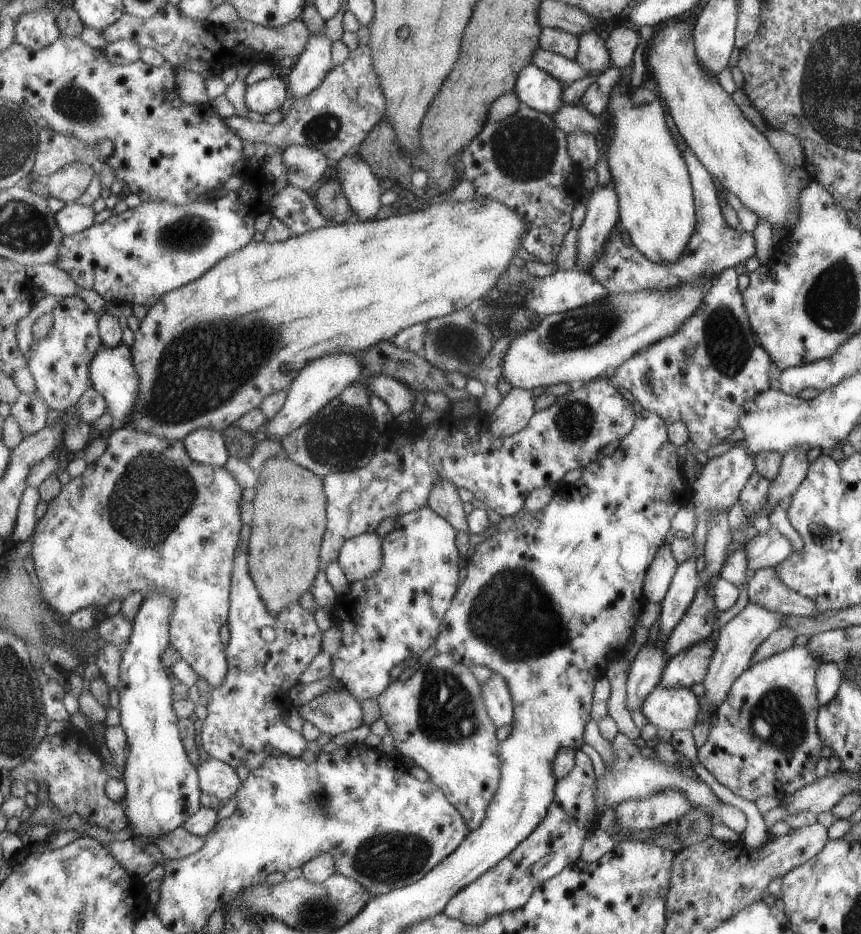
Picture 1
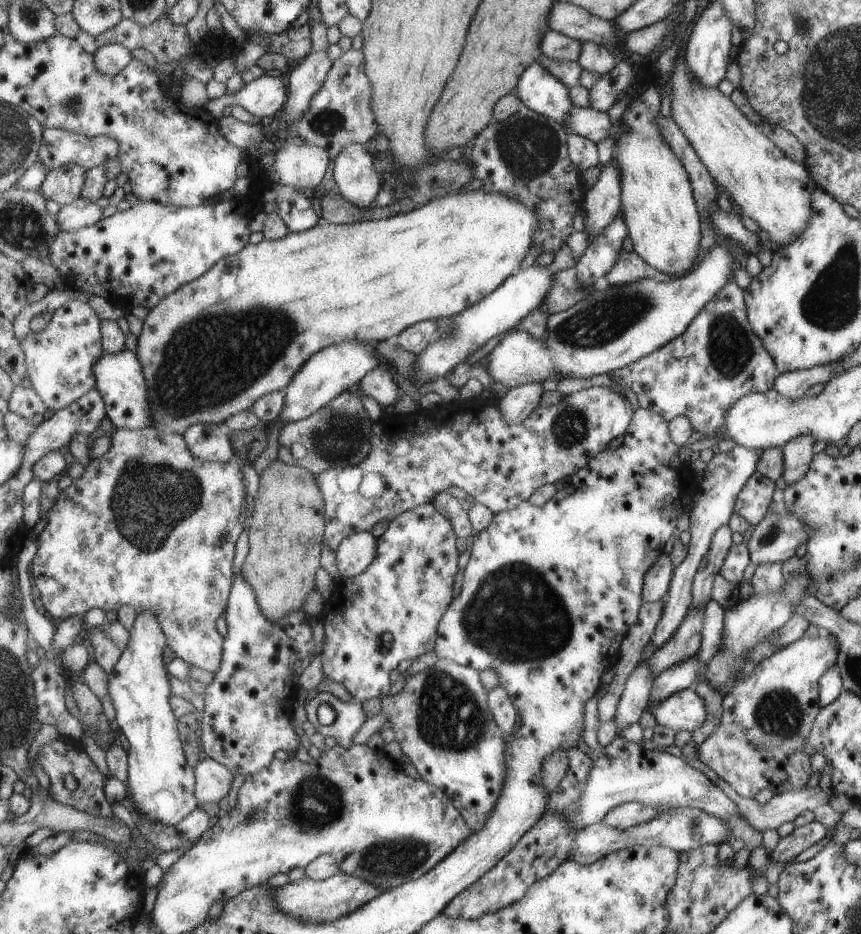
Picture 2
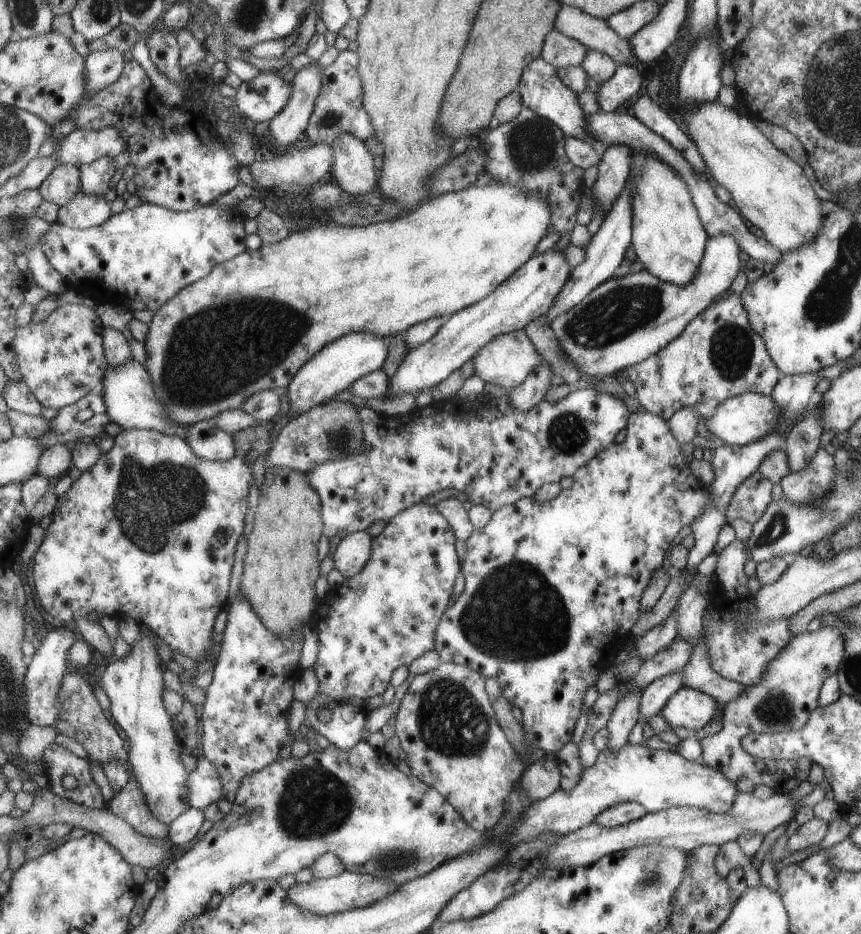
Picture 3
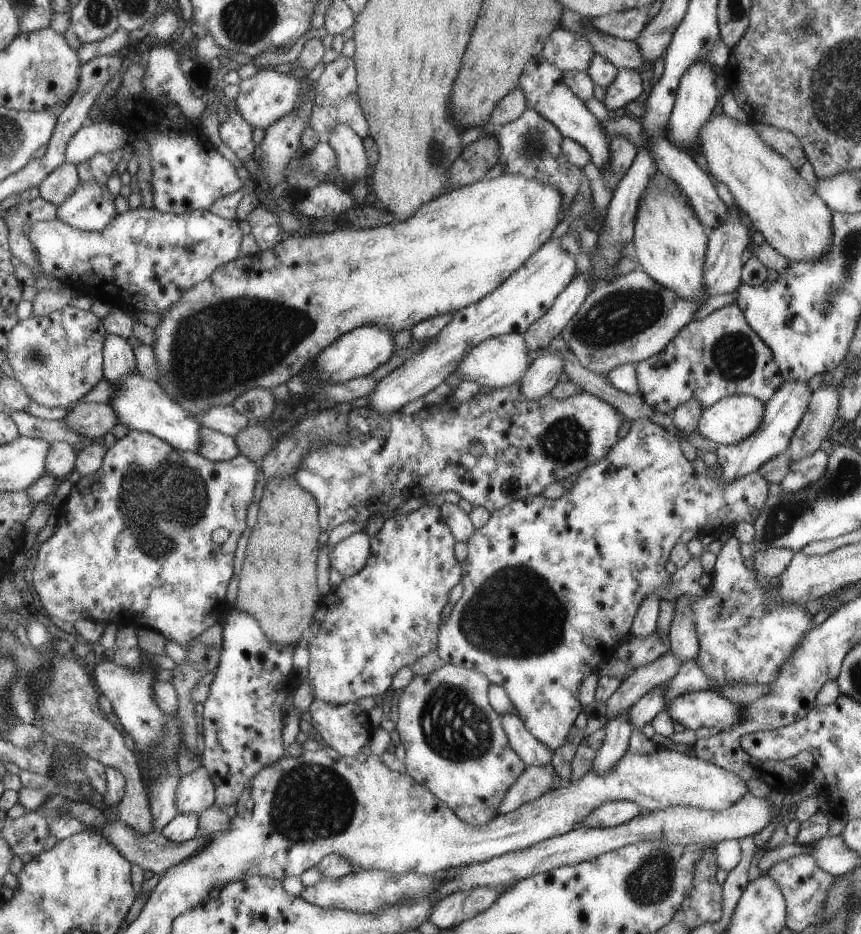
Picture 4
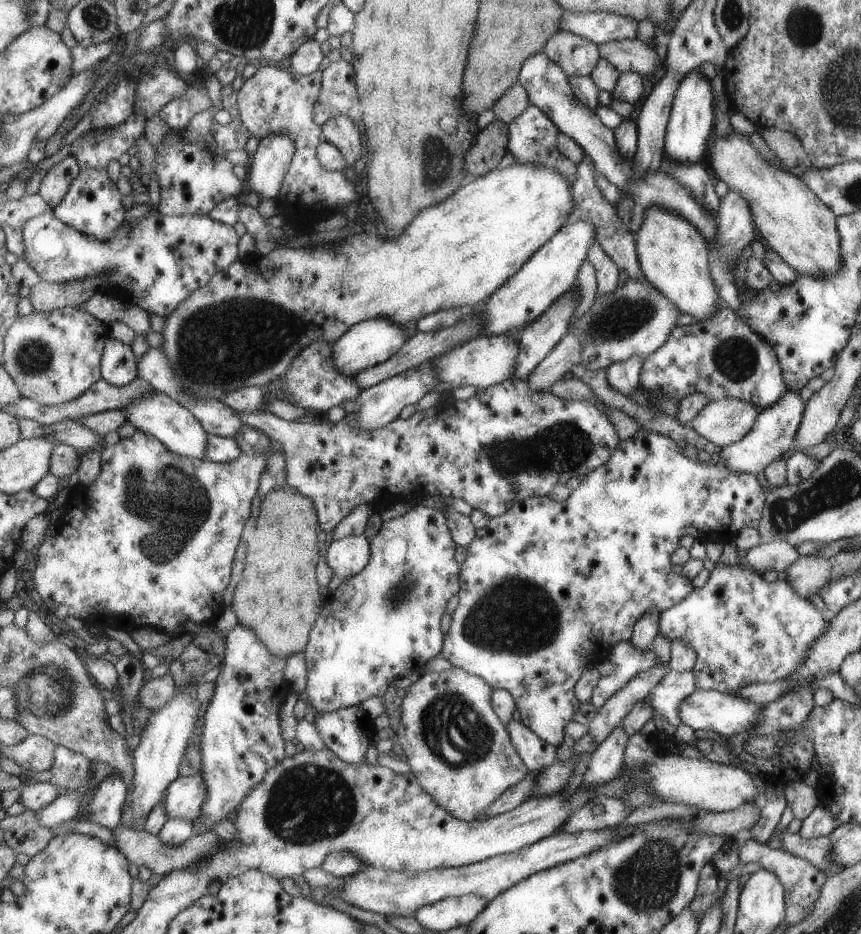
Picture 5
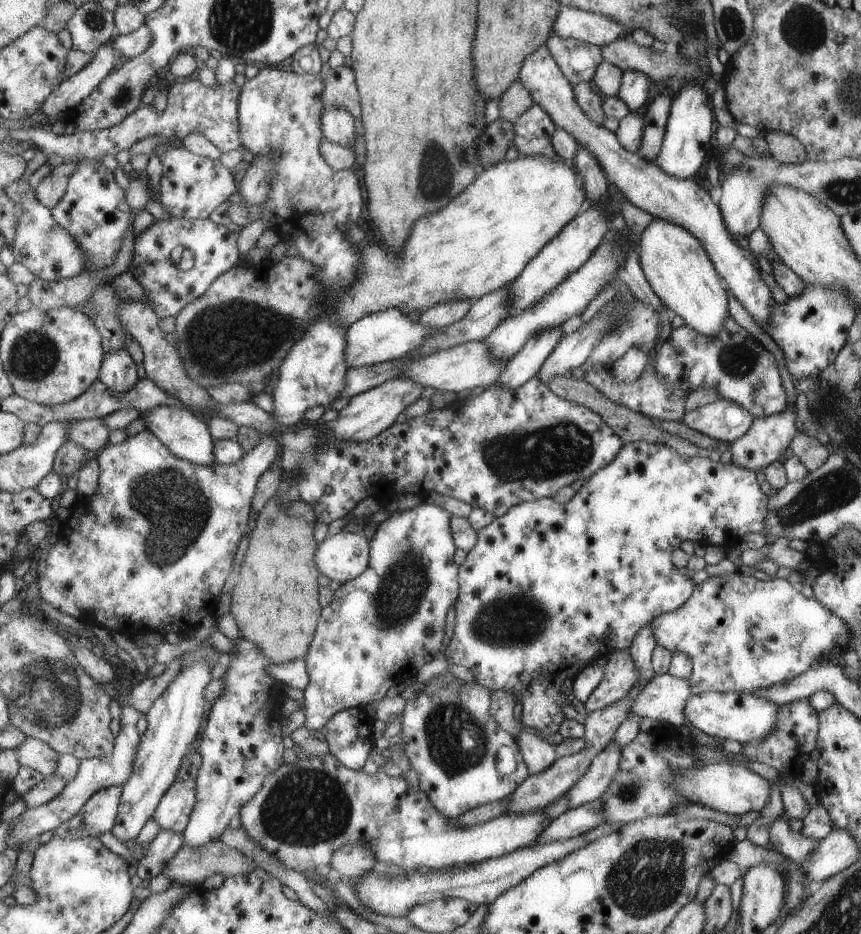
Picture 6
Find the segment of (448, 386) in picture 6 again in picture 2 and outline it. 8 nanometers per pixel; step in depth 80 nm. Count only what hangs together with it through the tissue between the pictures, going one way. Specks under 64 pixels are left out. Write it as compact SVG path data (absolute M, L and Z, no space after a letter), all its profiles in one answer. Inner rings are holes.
M715 245L687 274L672 281L641 279L621 286L606 285L564 311L549 314L544 339L511 331L486 356L486 369L507 388L542 383L546 378L589 378L609 374L641 359L682 334L698 312L729 282L737 263L726 245Z

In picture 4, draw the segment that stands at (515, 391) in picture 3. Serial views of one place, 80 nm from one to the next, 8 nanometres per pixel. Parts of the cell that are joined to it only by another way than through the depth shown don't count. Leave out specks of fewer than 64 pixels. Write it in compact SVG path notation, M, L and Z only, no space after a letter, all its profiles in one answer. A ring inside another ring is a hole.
M539 354L530 362L519 382L521 394L529 400L537 400L555 386L564 362L560 355Z

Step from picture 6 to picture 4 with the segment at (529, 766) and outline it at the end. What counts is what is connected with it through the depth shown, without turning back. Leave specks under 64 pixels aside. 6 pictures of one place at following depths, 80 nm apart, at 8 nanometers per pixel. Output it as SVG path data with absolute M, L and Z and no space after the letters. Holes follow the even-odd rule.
M514 712L503 713L500 716L502 728L509 738L510 747L521 757L526 766L541 766L550 762L553 752L542 742L539 742L527 730L526 725Z

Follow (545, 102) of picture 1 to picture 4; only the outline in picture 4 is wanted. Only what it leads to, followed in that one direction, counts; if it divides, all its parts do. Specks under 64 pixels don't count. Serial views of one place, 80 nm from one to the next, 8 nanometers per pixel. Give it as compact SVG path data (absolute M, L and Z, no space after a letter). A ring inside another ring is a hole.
M541 54L527 60L523 67L522 75L518 78L518 87L523 92L526 100L526 108L535 109L535 112L546 117L554 127L562 133L563 137L574 140L583 145L590 153L589 162L599 170L609 167L609 136L602 131L601 122L587 110L582 100L571 92L571 89L563 80L563 71L559 70L550 61L546 61Z

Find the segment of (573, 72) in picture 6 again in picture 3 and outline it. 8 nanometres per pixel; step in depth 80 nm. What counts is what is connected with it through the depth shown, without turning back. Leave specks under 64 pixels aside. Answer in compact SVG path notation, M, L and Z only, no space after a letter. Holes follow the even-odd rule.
M553 29L543 41L540 57L558 69L580 65L586 51L586 45Z

